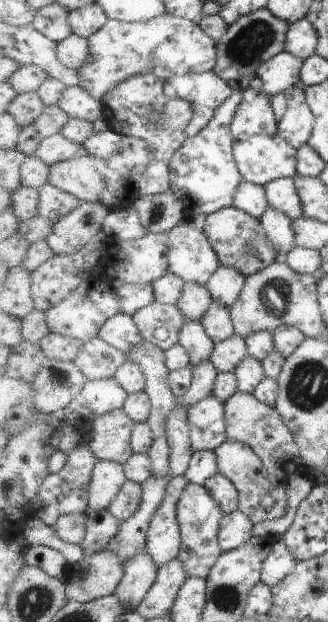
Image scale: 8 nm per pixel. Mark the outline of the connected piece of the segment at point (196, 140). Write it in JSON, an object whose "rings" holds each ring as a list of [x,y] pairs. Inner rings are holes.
{"rings":[[[236,90],[233,97],[217,111],[217,117],[199,135],[189,138],[173,161],[172,190],[186,201],[192,211],[211,215],[235,203],[239,186],[245,179],[234,151],[232,125],[243,99],[244,91]]]}

